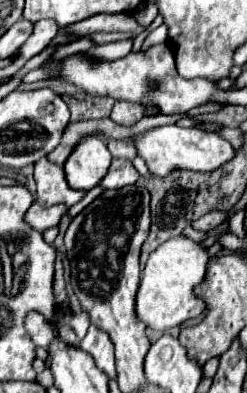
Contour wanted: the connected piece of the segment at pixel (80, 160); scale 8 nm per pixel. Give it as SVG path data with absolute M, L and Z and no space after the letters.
M89 136L71 152L65 162L65 178L67 184L75 190L91 190L99 186L103 174L107 174L111 166L111 152L105 142Z

